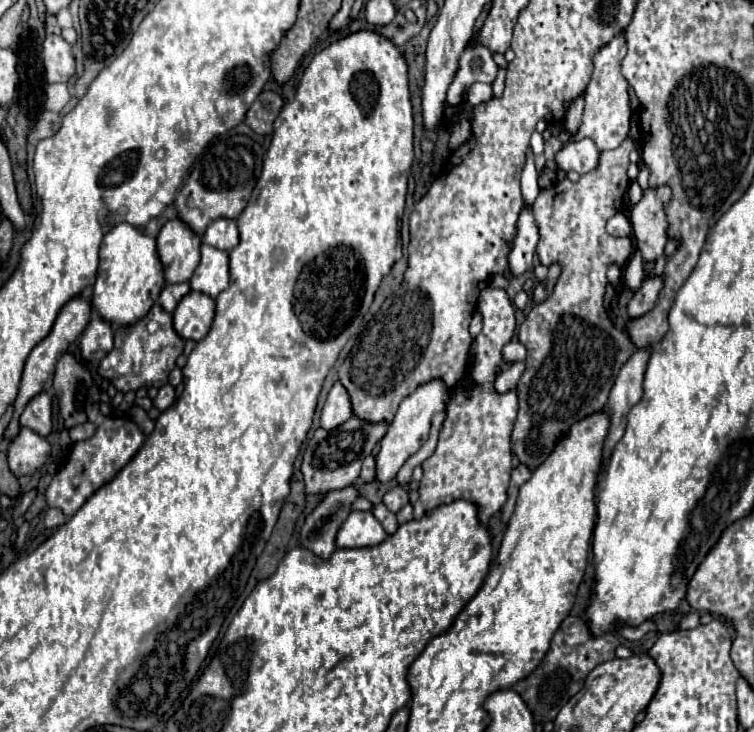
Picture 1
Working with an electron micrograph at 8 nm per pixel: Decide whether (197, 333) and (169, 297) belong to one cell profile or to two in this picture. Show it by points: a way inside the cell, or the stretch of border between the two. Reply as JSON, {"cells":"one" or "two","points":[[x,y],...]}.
{"cells":"two","points":[[173,314],[173,312],[176,310],[176,307],[178,306],[178,303],[182,300],[182,297],[184,297],[184,295],[187,295],[191,290]]}

